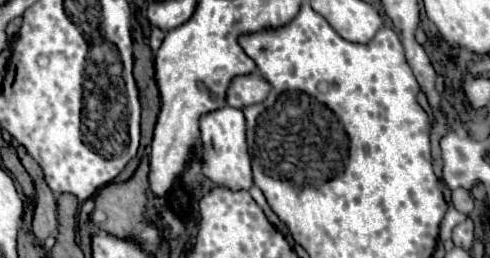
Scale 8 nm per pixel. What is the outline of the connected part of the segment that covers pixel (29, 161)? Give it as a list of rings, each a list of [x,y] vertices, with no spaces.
[[[22,145],[18,147],[18,157],[20,157],[24,169],[28,171],[28,175],[34,181],[34,187],[36,187],[32,229],[34,229],[34,235],[40,241],[44,241],[48,235],[56,235],[56,227],[58,227],[58,221],[56,221],[56,199],[54,199],[54,193],[50,191],[50,187],[44,181],[40,165],[28,155],[28,151]]]

